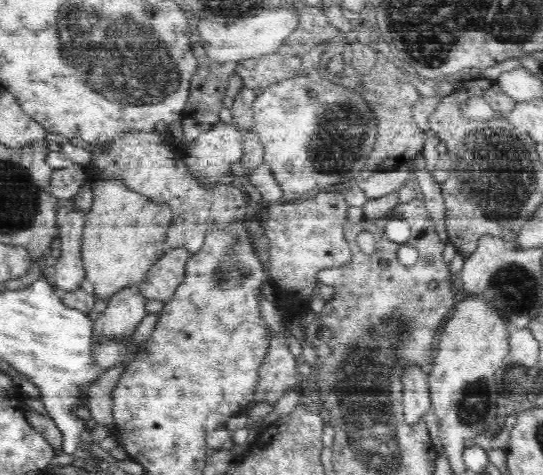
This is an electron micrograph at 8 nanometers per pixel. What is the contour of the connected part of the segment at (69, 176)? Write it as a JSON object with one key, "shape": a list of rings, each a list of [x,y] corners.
{"shape":[[[81,164],[55,169],[50,179],[52,196],[67,202],[87,185],[87,174]]]}

